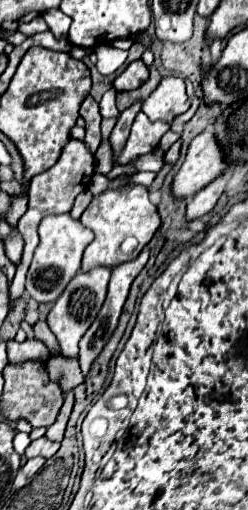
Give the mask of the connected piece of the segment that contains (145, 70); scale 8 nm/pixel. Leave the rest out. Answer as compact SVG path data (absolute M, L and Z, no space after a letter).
M134 60L128 64L128 68L114 80L114 88L118 92L122 90L136 90L140 88L150 76L150 68L142 60Z

